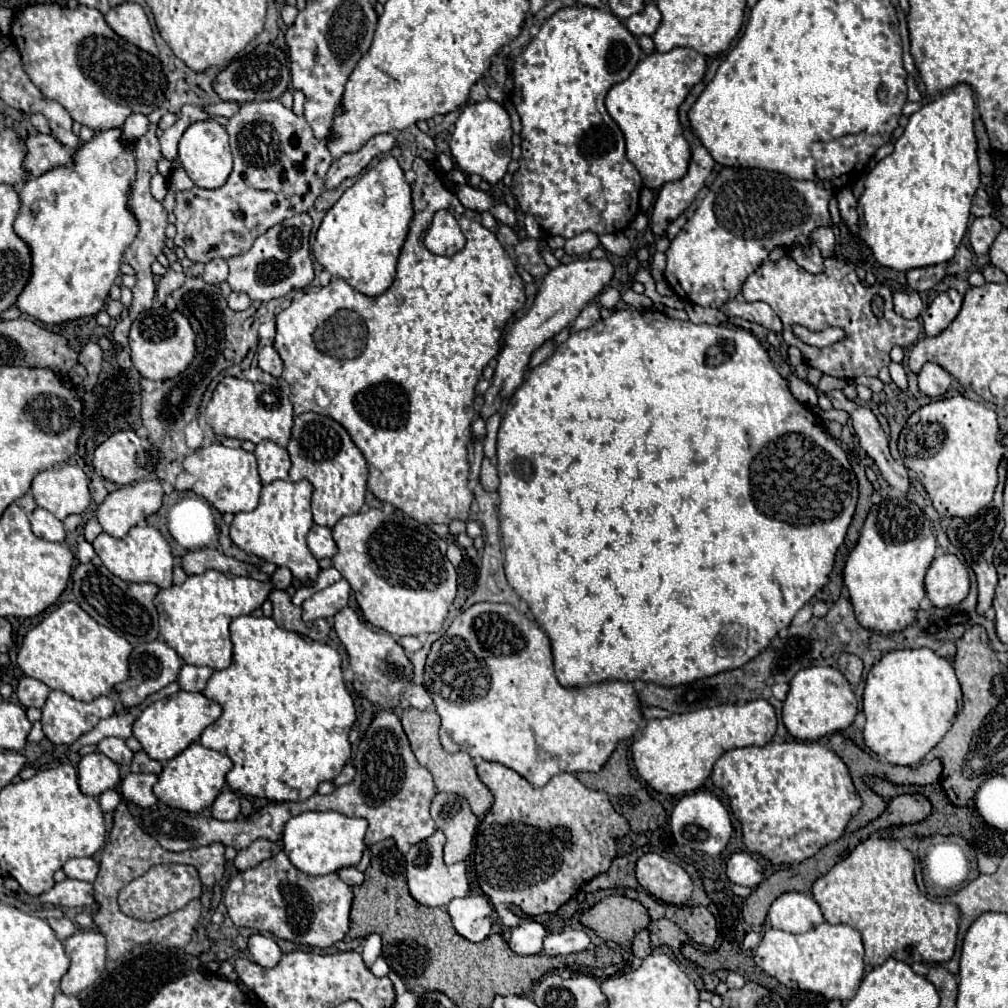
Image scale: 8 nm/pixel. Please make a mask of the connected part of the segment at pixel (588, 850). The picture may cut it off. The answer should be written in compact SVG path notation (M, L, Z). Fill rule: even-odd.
M477 761L477 775L493 793L493 805L479 823L475 835L477 883L493 903L501 923L507 927L515 927L521 921L509 911L509 905L517 905L525 915L557 911L583 883L609 869L615 838L622 838L630 832L627 819L613 809L607 793L587 789L573 773L555 775L543 789L535 789L527 779L501 763Z

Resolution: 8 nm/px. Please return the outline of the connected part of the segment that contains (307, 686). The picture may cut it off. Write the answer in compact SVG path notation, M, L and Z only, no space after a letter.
M255 615L235 617L230 623L229 631L231 641L233 641L233 663L225 671L213 671L213 675L211 675L207 687L205 687L205 697L219 703L223 707L223 713L213 725L209 725L201 733L199 743L203 747L215 749L215 751L227 755L233 761L233 769L227 773L227 783L233 791L237 791L241 795L269 799L269 801L303 801L303 799L309 799L317 791L319 783L331 781L333 777L339 775L339 771L343 769L343 765L347 763L347 759L351 755L351 745L347 741L347 735L349 735L349 731L355 723L355 705L353 705L353 699L351 699L349 691L345 689L345 683L343 683L343 677L341 677L341 657L329 645L305 639L295 631L285 631L285 629L277 627L271 617L255 617Z

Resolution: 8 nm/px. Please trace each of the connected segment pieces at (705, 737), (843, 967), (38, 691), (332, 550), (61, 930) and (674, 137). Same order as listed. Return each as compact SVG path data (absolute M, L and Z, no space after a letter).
M757 699L745 705L717 705L693 713L671 715L667 719L647 721L639 739L633 741L633 763L641 779L665 795L681 795L699 789L713 771L713 763L729 749L765 745L777 729L777 717L771 703Z
M821 923L807 933L793 935L779 929L767 929L755 949L755 963L785 987L813 991L827 999L849 1001L863 979L863 943L861 933L849 925Z
M21 677L17 683L17 697L23 707L43 707L45 699L49 695L49 687L33 677Z
M313 525L311 531L307 533L307 545L309 545L315 559L323 559L323 557L331 559L337 553L337 545L335 545L335 541L331 537L329 527Z
M63 917L63 919L49 919L49 925L51 925L51 929L55 931L55 935L61 939L61 941L65 941L67 937L71 937L73 933L75 933L75 923L71 923L67 917Z
M675 47L667 53L651 53L637 63L629 79L613 85L607 93L605 107L625 135L627 157L643 177L643 185L659 189L661 185L681 179L689 167L689 143L683 137L677 109L689 95L691 87L705 75L707 61L689 47Z

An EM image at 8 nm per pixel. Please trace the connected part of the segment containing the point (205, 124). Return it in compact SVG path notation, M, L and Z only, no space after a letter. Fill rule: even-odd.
M213 119L191 123L179 141L179 163L185 167L185 171L195 181L197 187L205 187L205 189L221 187L227 181L233 167L233 157L231 157L229 137L225 127L221 127Z

